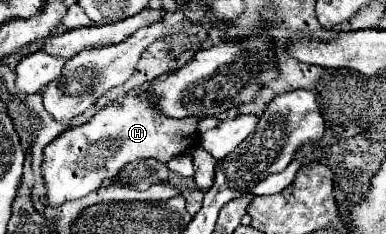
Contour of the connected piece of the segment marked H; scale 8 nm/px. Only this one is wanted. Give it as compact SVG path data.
M149 92L127 94L125 100L105 106L87 124L65 130L45 146L43 176L47 184L47 202L57 206L65 200L83 198L109 184L129 162L141 158L155 158L165 164L171 158L185 154L189 148L193 150L199 146L197 128L199 118L195 116L179 120L161 114L149 100Z

